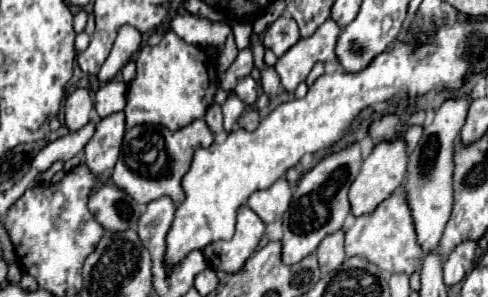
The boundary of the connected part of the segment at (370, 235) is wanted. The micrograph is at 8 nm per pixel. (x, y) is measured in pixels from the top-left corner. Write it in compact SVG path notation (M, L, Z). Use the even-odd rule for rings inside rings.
M404 190L392 192L374 212L356 218L354 226L346 230L346 256L362 256L388 274L402 272L410 276L420 270L424 252L416 240L414 220L412 220L410 206L406 204Z

